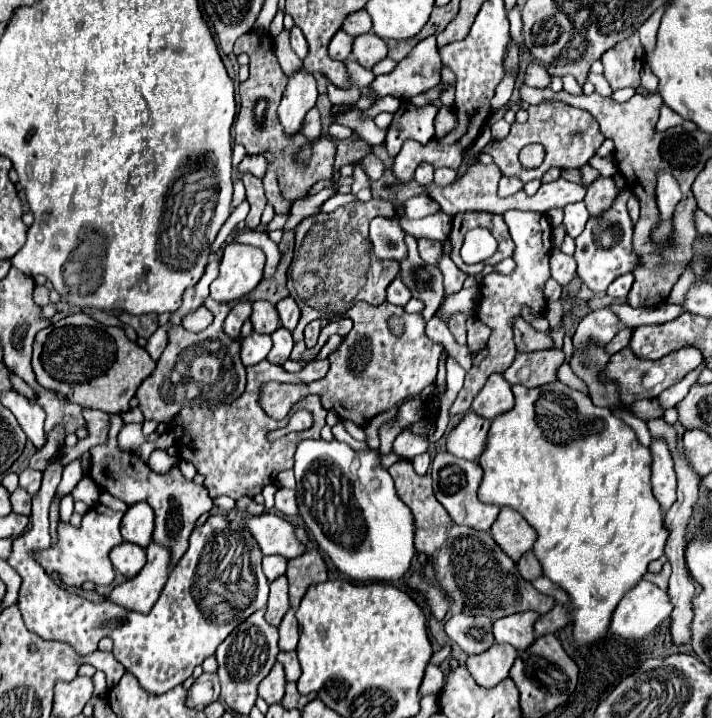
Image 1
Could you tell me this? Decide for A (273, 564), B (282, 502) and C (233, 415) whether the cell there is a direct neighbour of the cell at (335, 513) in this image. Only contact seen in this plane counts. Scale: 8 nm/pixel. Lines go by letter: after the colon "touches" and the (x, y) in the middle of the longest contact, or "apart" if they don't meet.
A: apart
B: touches (296, 502)
C: touches (303, 439)

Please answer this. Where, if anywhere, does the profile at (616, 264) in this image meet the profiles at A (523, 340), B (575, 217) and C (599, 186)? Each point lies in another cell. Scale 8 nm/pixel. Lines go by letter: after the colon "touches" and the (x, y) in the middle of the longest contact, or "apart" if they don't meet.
A: apart
B: touches (583, 228)
C: touches (608, 207)

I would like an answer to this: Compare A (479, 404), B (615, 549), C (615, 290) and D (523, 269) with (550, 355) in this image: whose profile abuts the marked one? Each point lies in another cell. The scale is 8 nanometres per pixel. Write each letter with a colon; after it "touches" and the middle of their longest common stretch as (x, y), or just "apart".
A: touches (506, 380)
B: touches (533, 387)
C: apart
D: touches (512, 362)

